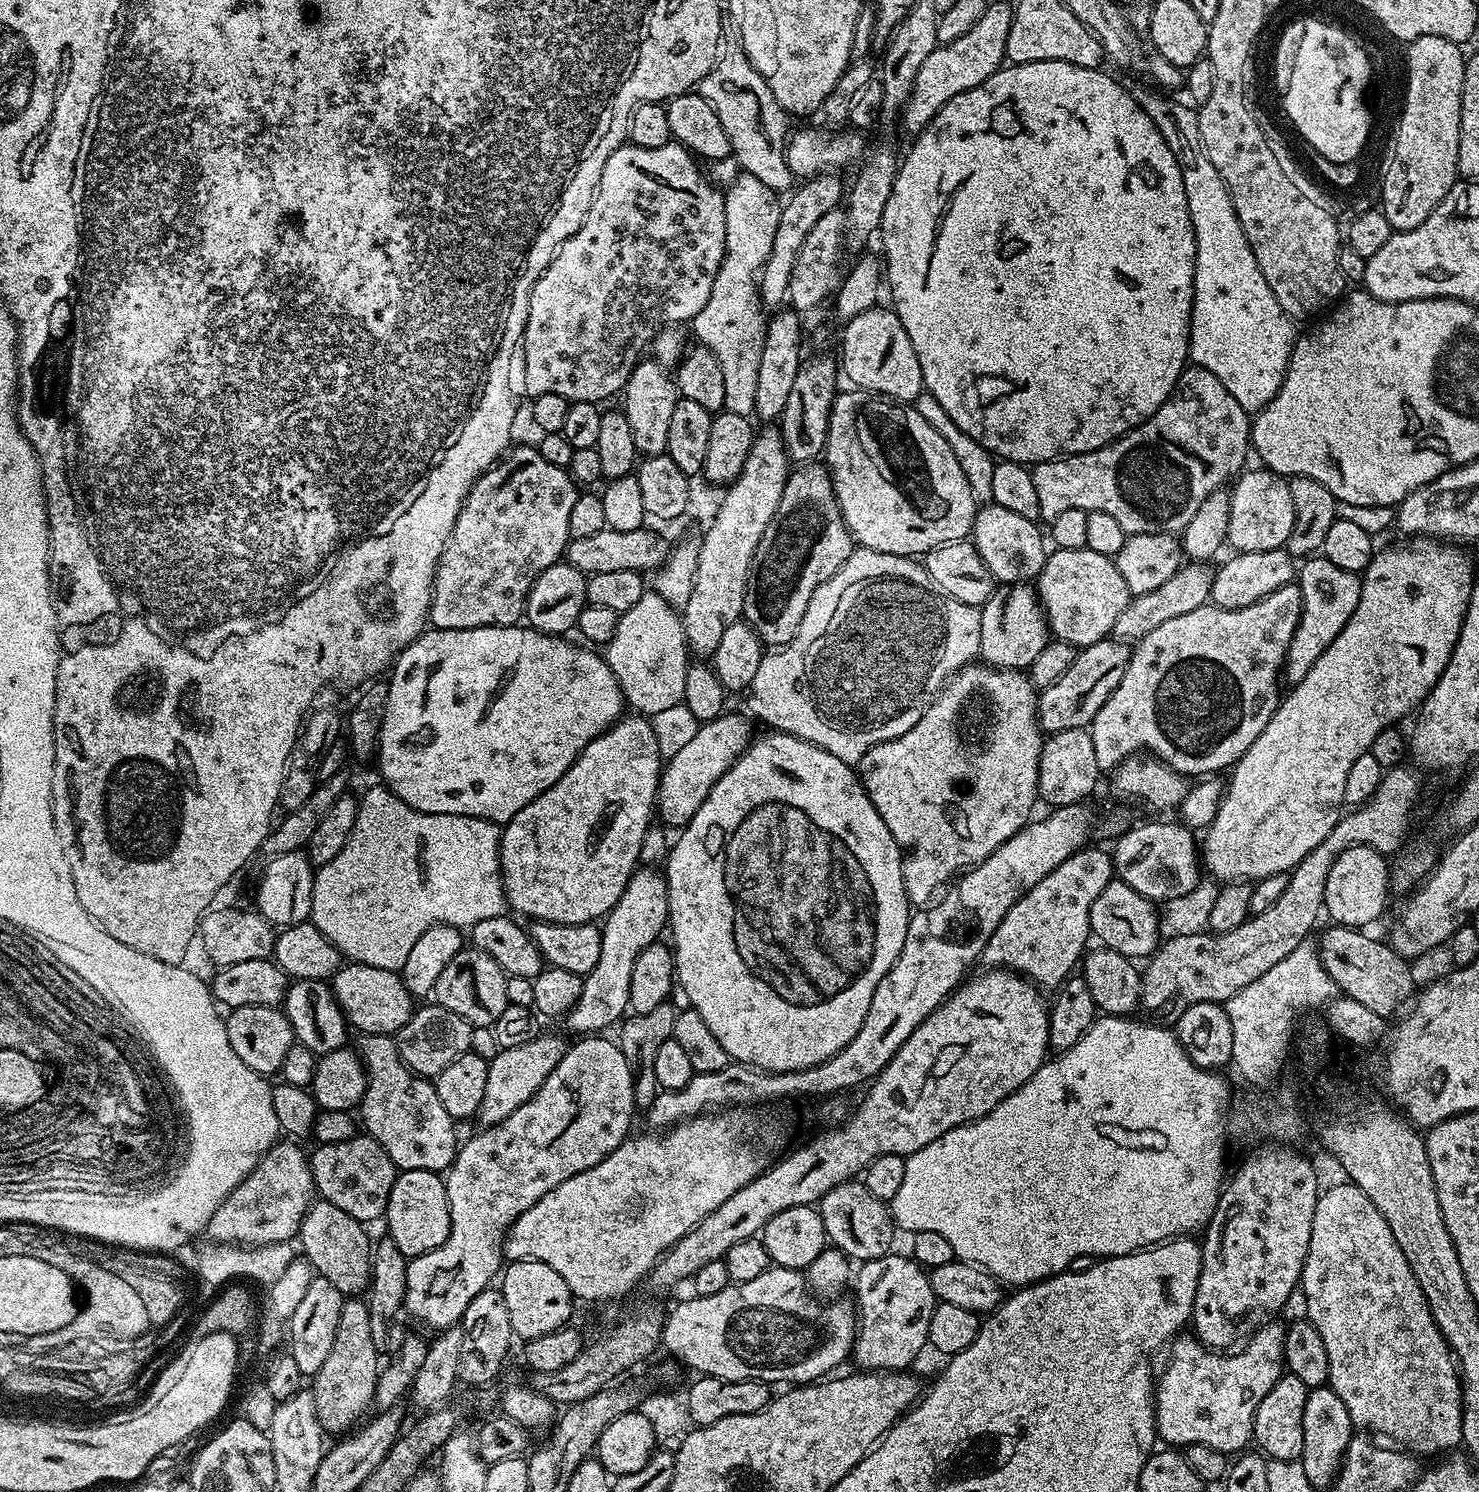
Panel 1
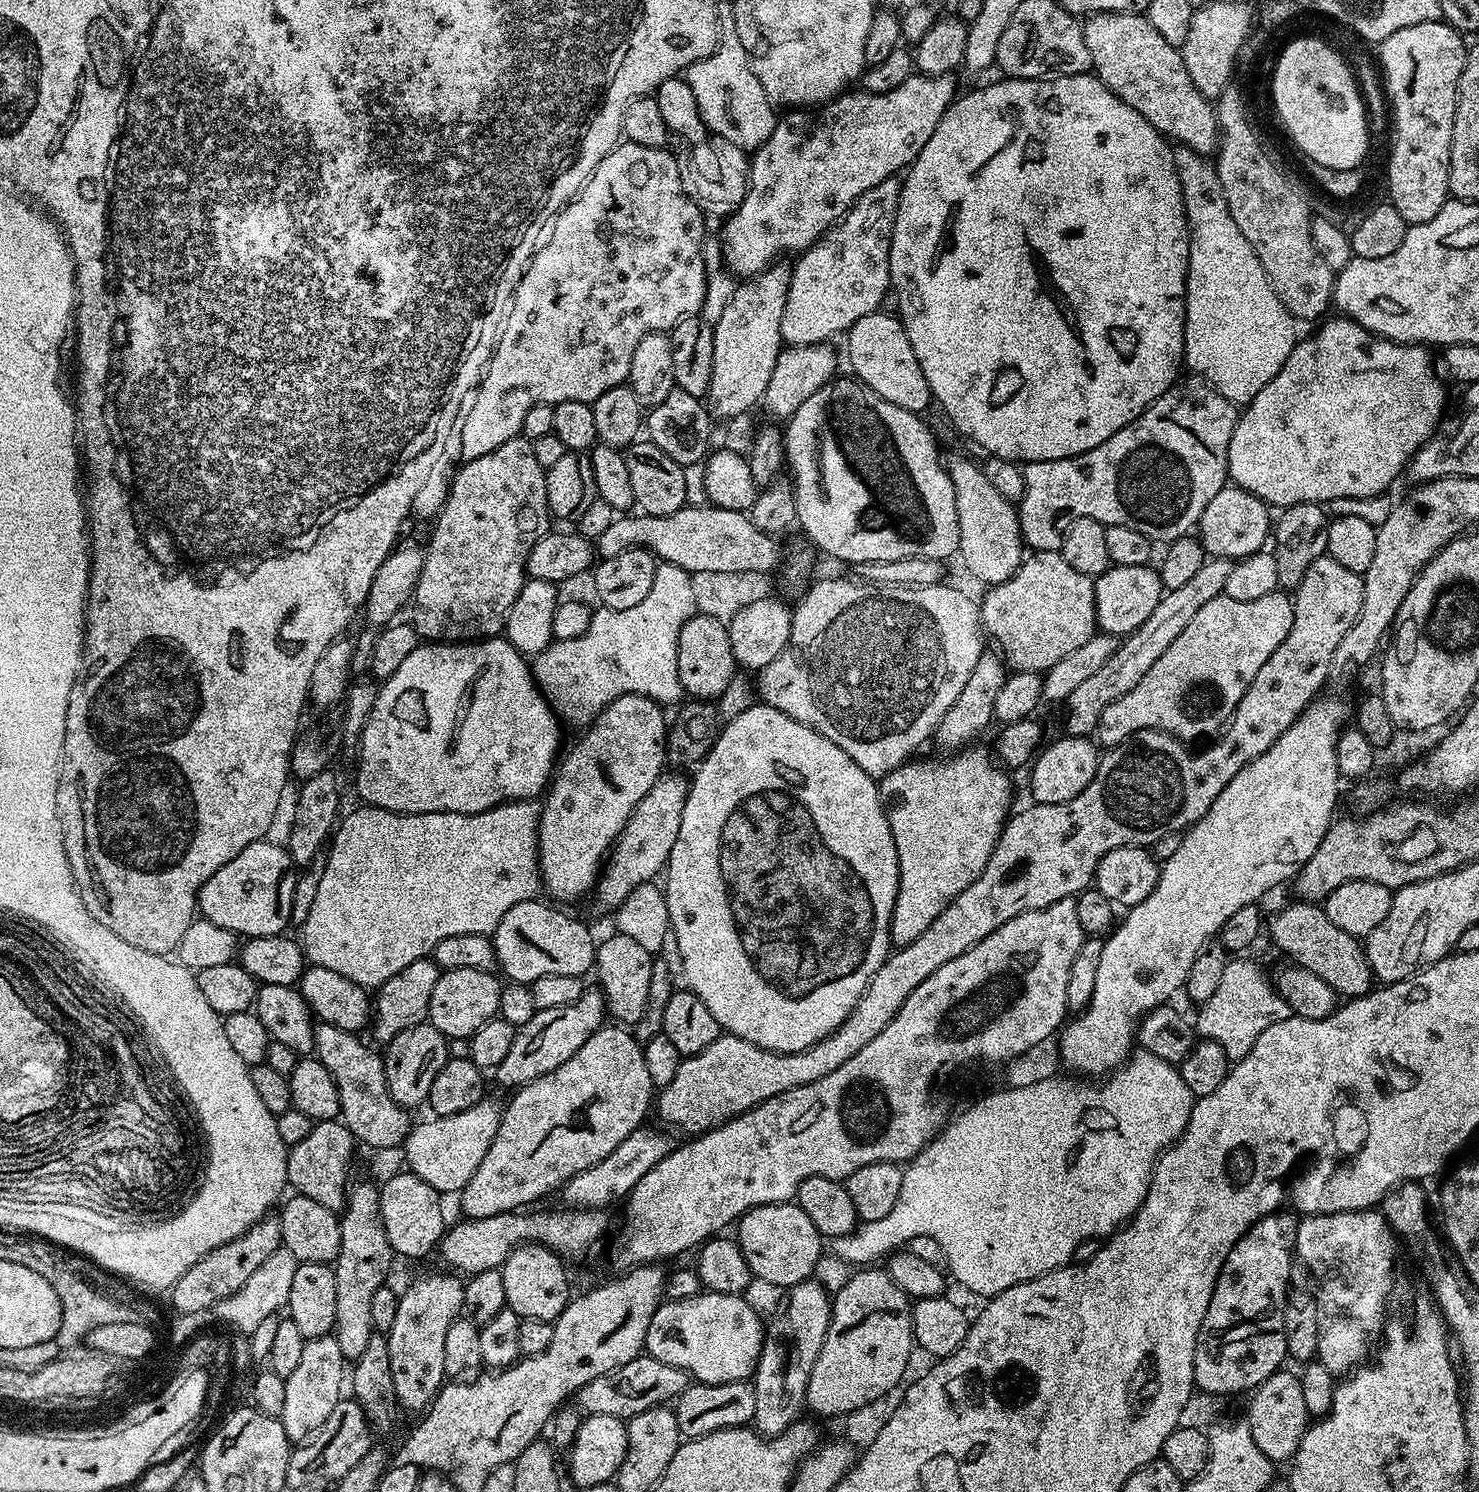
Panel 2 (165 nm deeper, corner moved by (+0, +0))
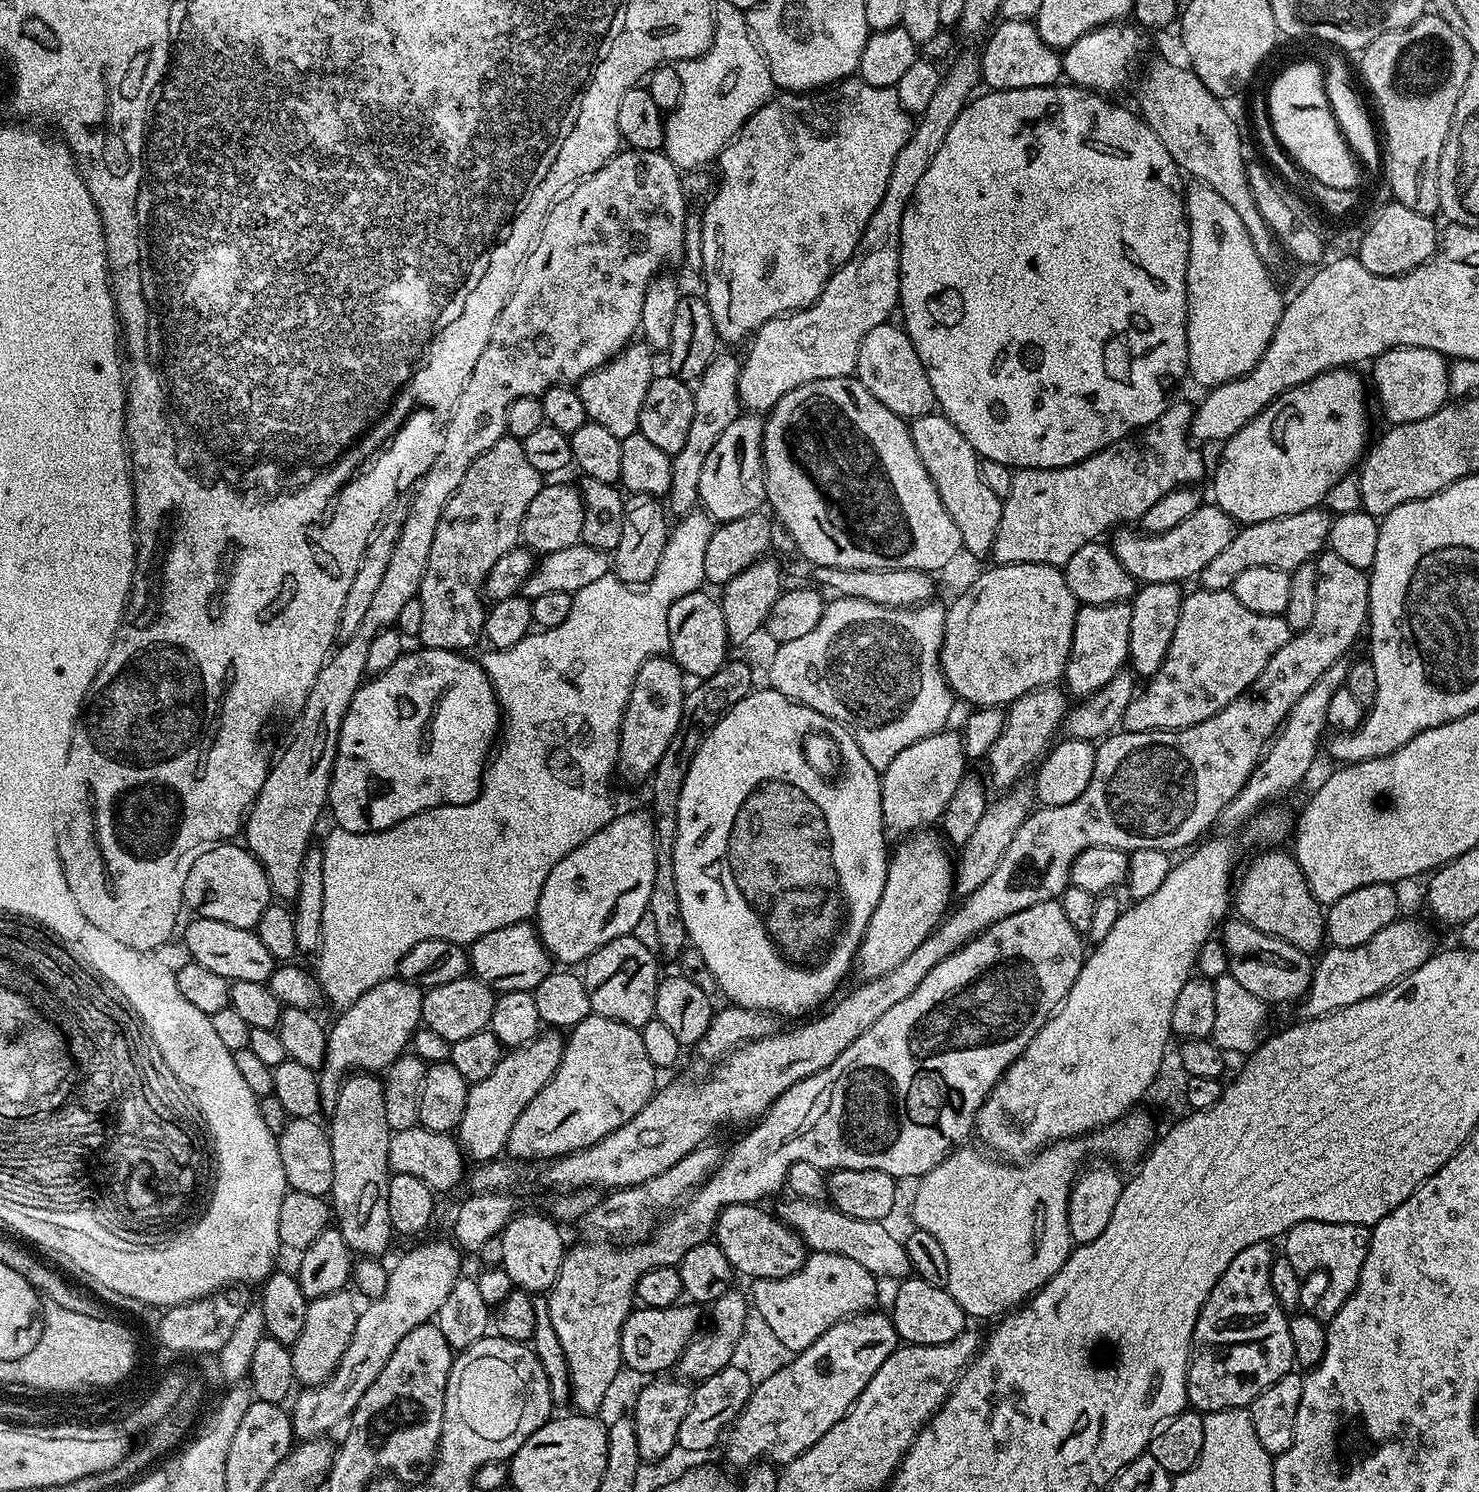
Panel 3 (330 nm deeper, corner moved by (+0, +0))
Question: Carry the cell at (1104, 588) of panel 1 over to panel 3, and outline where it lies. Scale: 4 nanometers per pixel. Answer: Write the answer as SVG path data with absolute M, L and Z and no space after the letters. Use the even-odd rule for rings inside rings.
M1002 564L984 570L965 593L947 605L944 637L940 647L940 669L957 697L976 708L998 708L1012 704L1035 688L1052 686L1063 677L1074 638L1078 601L1066 586L1059 567L1051 564Z

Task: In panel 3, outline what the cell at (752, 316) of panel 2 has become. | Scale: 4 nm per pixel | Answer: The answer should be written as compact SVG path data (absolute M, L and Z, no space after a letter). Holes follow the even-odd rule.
M717 354L713 356L710 366L695 381L694 395L696 409L694 419L690 422L690 434L686 443L678 454L672 457L672 473L670 474L670 490L666 497L666 508L673 517L683 518L686 513L697 507L700 495L698 494L698 478L702 478L702 466L710 450L714 450L714 442L722 438L726 426L734 422L741 415L742 405L738 394L738 378L740 377L741 361L732 356Z

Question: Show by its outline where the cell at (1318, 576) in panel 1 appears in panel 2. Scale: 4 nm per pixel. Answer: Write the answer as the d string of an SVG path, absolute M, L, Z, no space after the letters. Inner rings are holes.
M1322 555L1314 562L1310 562L1310 570L1306 570L1305 577L1298 587L1294 589L1294 626L1290 626L1290 634L1286 634L1286 642L1266 658L1262 670L1254 674L1254 682L1242 694L1242 702L1234 710L1231 720L1226 727L1211 741L1212 744L1205 752L1191 752L1189 745L1183 740L1165 732L1153 732L1141 730L1134 736L1128 737L1114 748L1109 748L1100 757L1098 774L1094 774L1094 782L1078 794L1078 798L1070 798L1070 802L1061 804L1037 804L1029 803L1029 808L1024 808L1020 813L1009 815L1004 829L1000 831L1000 837L996 843L996 849L990 854L990 862L986 862L986 870L914 938L904 948L896 948L889 955L870 978L862 998L854 1006L854 1010L826 1038L822 1038L814 1046L810 1046L801 1052L771 1052L765 1048L754 1046L754 1042L746 1042L737 1036L722 1034L706 1050L702 1050L693 1056L685 1056L678 1066L678 1074L674 1074L674 1082L670 1082L664 1088L659 1089L658 1099L654 1104L654 1112L660 1115L659 1123L669 1129L677 1128L680 1132L692 1132L688 1134L699 1134L709 1132L712 1128L718 1128L725 1120L734 1116L741 1116L744 1112L750 1112L757 1108L762 1102L782 1094L786 1090L794 1090L803 1084L813 1084L826 1074L834 1074L842 1062L850 1062L866 1042L878 1038L882 1030L896 1017L896 1011L910 998L910 994L938 966L946 966L958 954L966 954L982 938L994 934L998 926L1010 922L1023 912L1038 910L1058 902L1062 898L1080 895L1095 881L1096 868L1106 853L1115 848L1127 848L1129 846L1151 846L1158 842L1158 838L1166 838L1171 832L1184 832L1197 824L1214 806L1218 794L1226 790L1230 778L1238 774L1254 758L1266 754L1286 730L1308 709L1309 704L1321 695L1320 687L1329 683L1332 670L1332 659L1334 650L1342 643L1346 630L1354 626L1358 618L1358 610L1362 610L1362 598L1364 597L1364 577L1354 570L1346 570L1334 562L1330 555Z

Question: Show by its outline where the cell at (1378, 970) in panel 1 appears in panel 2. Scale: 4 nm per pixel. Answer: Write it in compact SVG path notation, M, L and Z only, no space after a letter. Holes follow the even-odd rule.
M1295 902L1296 904L1288 904L1285 908L1280 908L1272 916L1272 921L1267 921L1266 932L1272 935L1272 940L1289 956L1293 965L1310 970L1314 974L1318 974L1318 978L1322 978L1322 982L1326 982L1326 986L1330 986L1336 991L1337 997L1355 998L1364 996L1367 992L1372 991L1374 987L1374 977L1372 968L1368 964L1368 956L1364 952L1364 944L1357 937L1346 934L1346 930L1338 930L1338 926L1334 926L1334 922L1330 922L1330 918L1326 918L1323 907L1316 902Z

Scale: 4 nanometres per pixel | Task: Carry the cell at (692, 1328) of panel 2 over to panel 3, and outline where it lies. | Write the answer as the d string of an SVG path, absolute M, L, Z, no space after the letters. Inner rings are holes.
M688 1302L675 1304L673 1308L646 1308L643 1306L633 1307L632 1312L626 1318L626 1322L620 1331L620 1359L625 1365L628 1364L636 1372L652 1372L648 1374L664 1374L673 1367L678 1357L684 1352L684 1347L689 1344L693 1336L697 1335L700 1324L699 1307Z

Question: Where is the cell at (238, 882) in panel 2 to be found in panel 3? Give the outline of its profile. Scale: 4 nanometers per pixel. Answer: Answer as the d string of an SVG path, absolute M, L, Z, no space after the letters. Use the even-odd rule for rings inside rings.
M217 842L203 850L197 851L191 857L192 865L187 865L184 872L184 904L202 919L213 919L224 922L229 926L255 929L258 918L262 918L262 910L266 910L273 903L272 887L268 875L258 858L247 847L236 842Z

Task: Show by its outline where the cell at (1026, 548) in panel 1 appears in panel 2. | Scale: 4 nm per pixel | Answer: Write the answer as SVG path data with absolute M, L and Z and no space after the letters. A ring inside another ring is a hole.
M952 456L947 457L946 467L954 482L954 502L958 506L958 560L984 586L1006 582L1018 571L1020 561L1026 556L1017 509L1010 502L1006 502L1002 494L995 492L979 463L971 464L964 456Z

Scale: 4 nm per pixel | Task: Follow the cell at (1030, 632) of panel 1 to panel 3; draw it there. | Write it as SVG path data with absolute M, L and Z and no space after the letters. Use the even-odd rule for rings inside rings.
M952 731L935 732L914 742L914 746L906 746L890 766L883 768L880 777L882 818L889 841L899 841L921 826L932 826L935 820L937 823L943 817L950 798L954 798L958 782L966 775L966 753L963 735Z

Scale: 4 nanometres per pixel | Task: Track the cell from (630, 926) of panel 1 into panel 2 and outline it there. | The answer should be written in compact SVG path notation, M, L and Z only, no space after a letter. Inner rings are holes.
M585 990L578 1002L570 1002L570 1006L538 1010L530 1022L519 1025L514 1046L510 1046L506 1058L502 1058L502 1062L494 1069L497 1082L507 1090L515 1090L529 1084L534 1078L542 1078L542 1074L550 1074L550 1070L558 1070L562 1062L574 1058L574 1054L582 1050L586 1038L593 1036L605 1024L606 1001L599 990Z

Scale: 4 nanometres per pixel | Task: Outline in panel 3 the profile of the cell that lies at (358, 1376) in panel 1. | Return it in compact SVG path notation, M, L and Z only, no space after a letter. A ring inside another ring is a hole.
M352 1074L345 1079L338 1094L337 1106L330 1115L332 1121L327 1129L334 1154L334 1182L330 1193L330 1208L334 1213L334 1227L342 1234L349 1252L357 1257L383 1257L384 1251L392 1244L394 1233L390 1222L390 1202L388 1201L388 1151L392 1129L386 1122L386 1102L384 1082L376 1074Z

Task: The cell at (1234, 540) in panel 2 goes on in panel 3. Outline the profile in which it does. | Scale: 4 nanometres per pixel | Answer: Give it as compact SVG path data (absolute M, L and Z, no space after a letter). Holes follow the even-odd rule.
M1204 502L1201 503L1198 510L1194 510L1194 514L1190 514L1190 518L1178 522L1178 526L1174 526L1174 530L1166 530L1157 536L1141 534L1132 526L1117 527L1111 533L1110 547L1113 554L1118 558L1118 562L1122 562L1122 566L1126 566L1128 573L1140 584L1185 582L1184 580L1190 579L1191 576L1192 579L1199 577L1200 571L1232 541L1237 531L1238 525L1236 521L1230 518L1230 514L1223 512L1214 502Z

